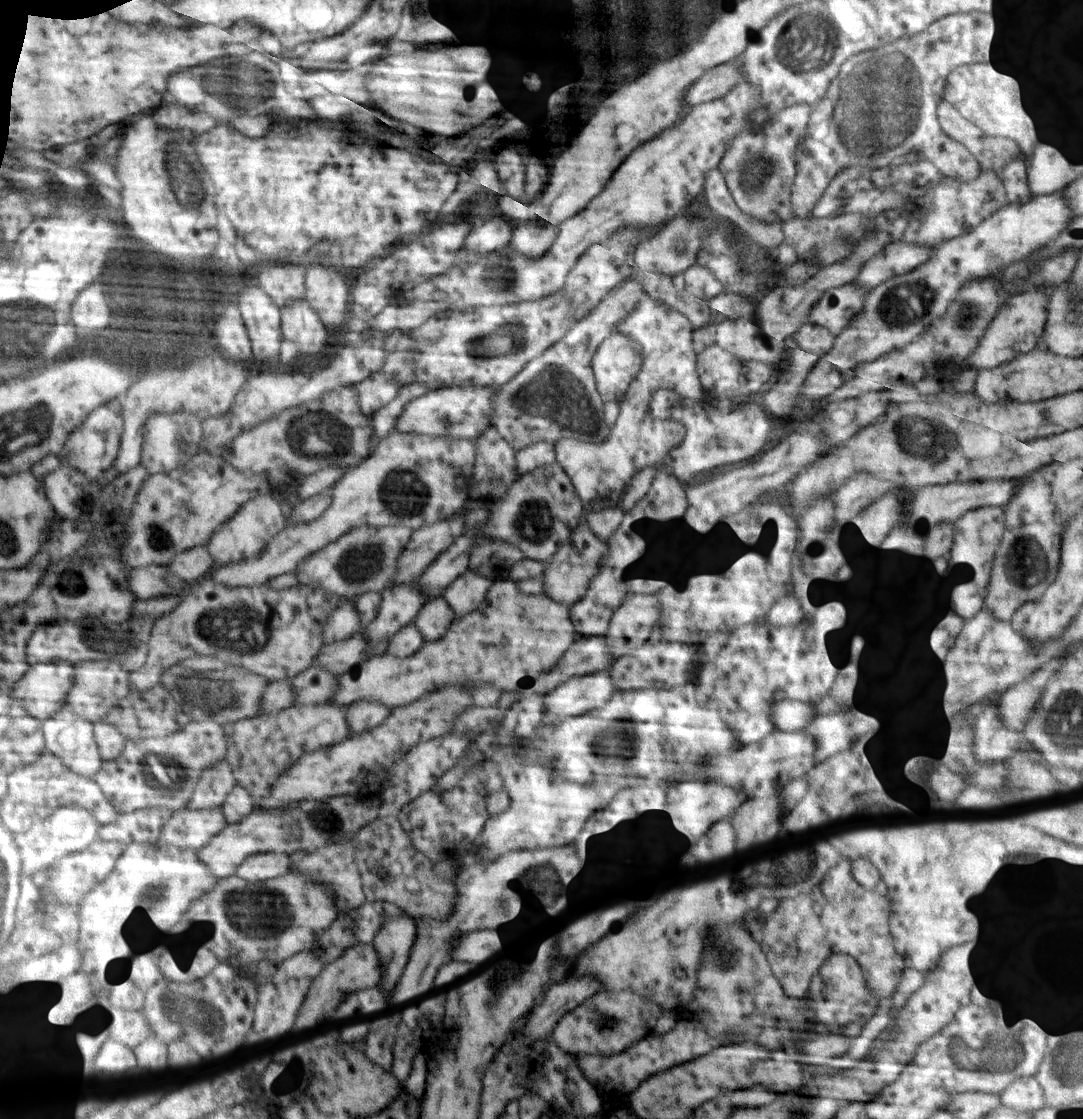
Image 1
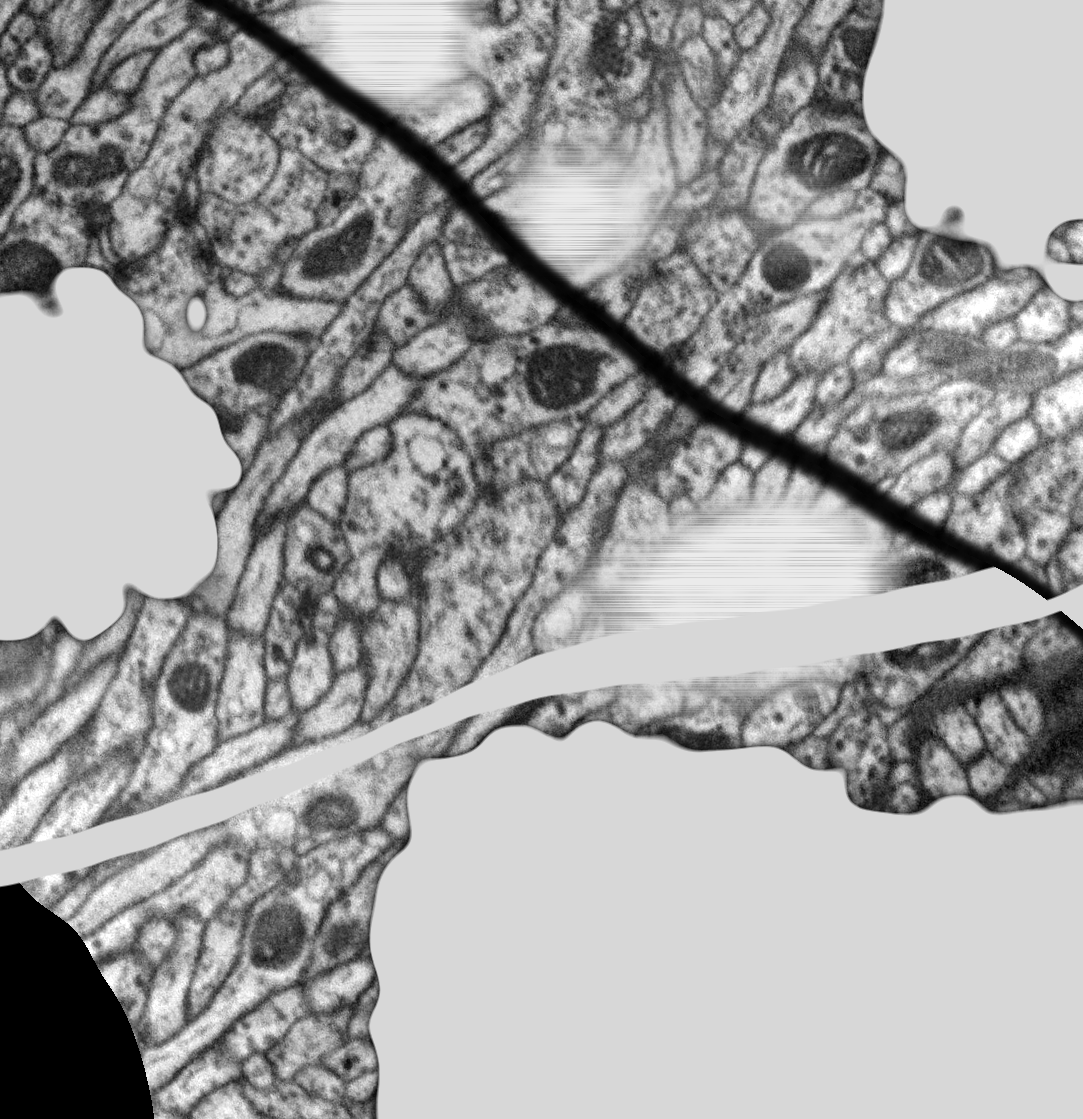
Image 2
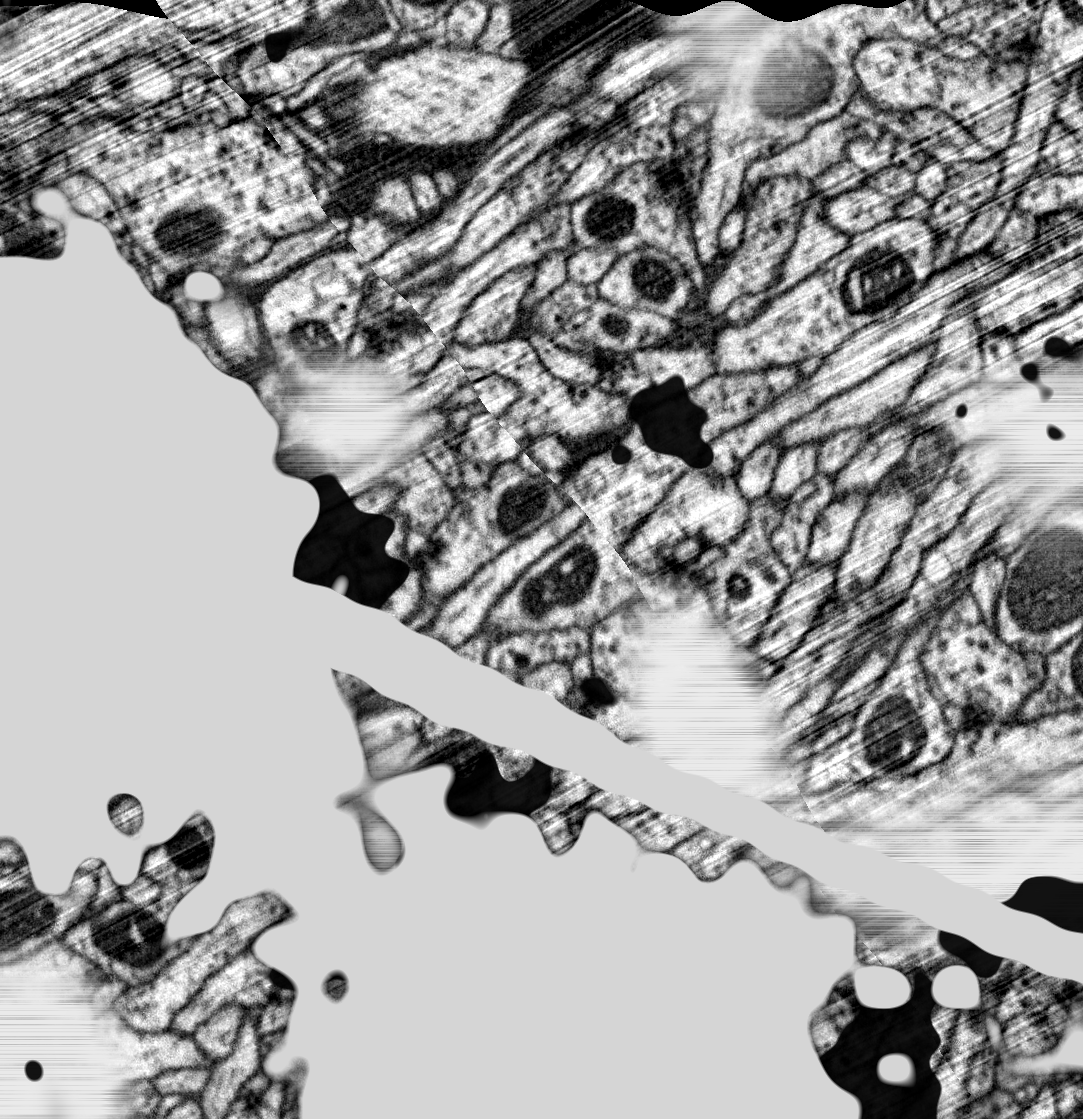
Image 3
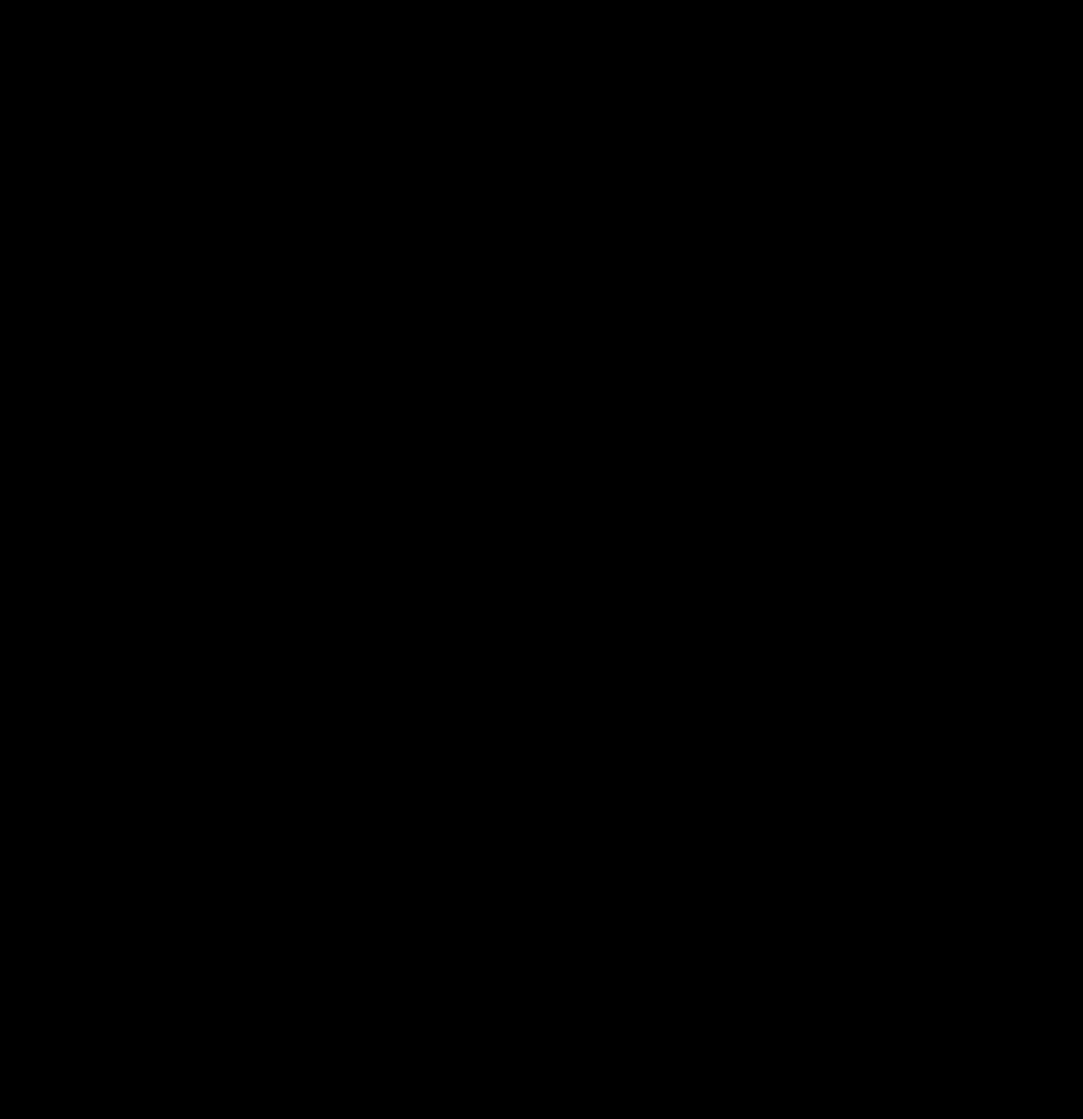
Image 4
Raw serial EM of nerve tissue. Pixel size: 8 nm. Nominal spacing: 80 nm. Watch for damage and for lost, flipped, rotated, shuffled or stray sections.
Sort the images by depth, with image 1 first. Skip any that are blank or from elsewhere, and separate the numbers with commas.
1, 2, 3

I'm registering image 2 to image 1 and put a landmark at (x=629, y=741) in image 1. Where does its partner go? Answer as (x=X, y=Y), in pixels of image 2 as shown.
(x=540, y=382)

